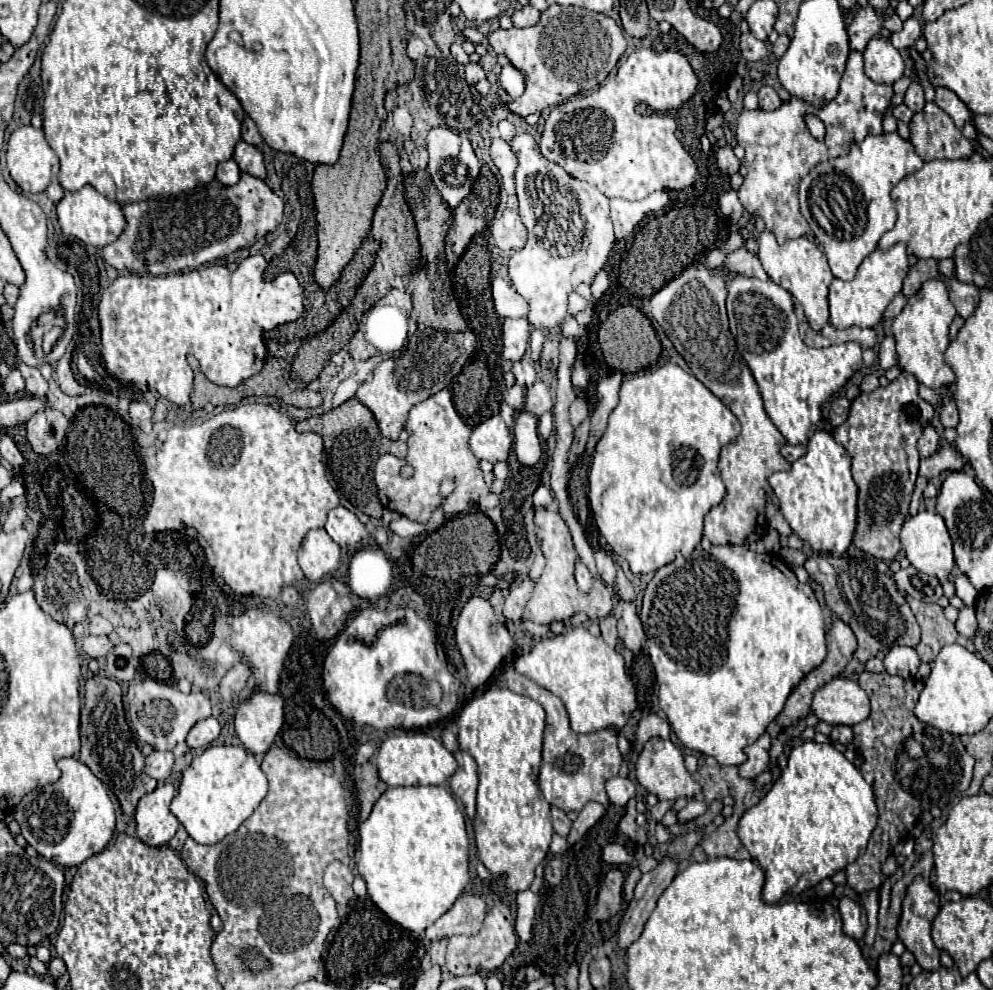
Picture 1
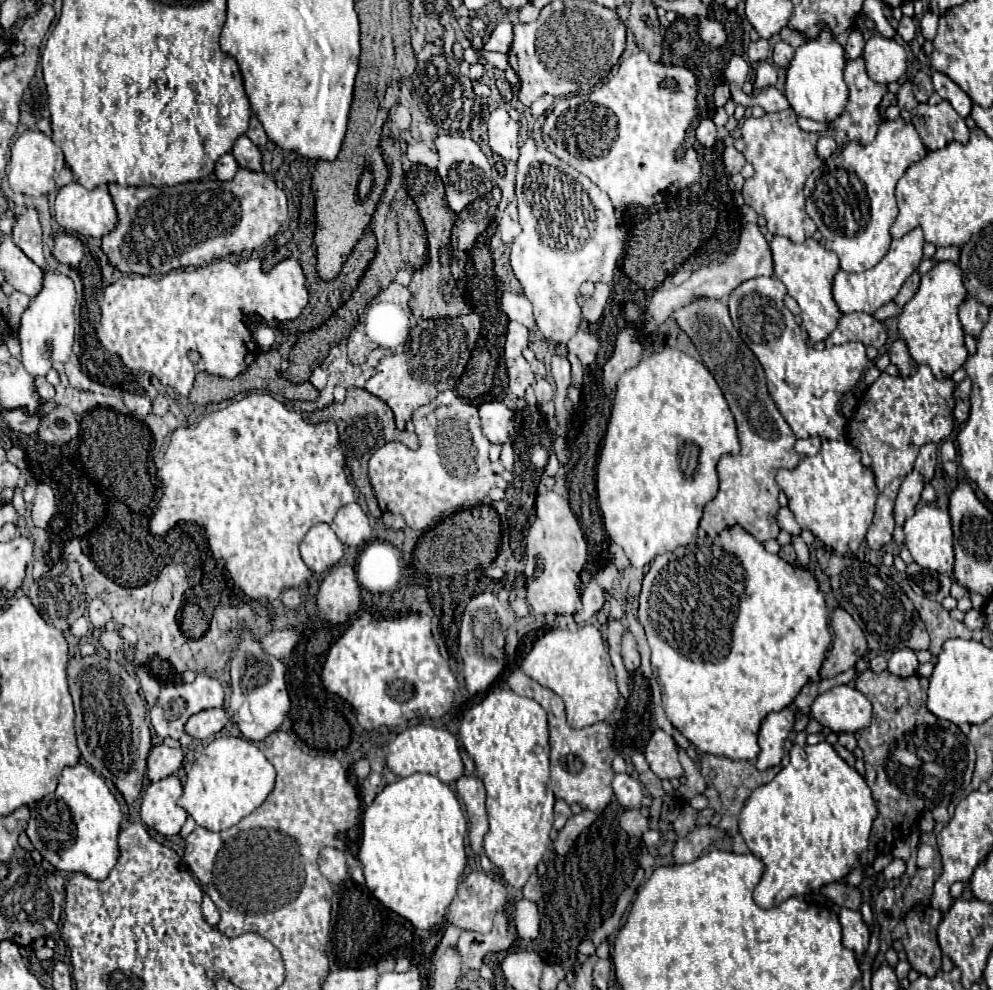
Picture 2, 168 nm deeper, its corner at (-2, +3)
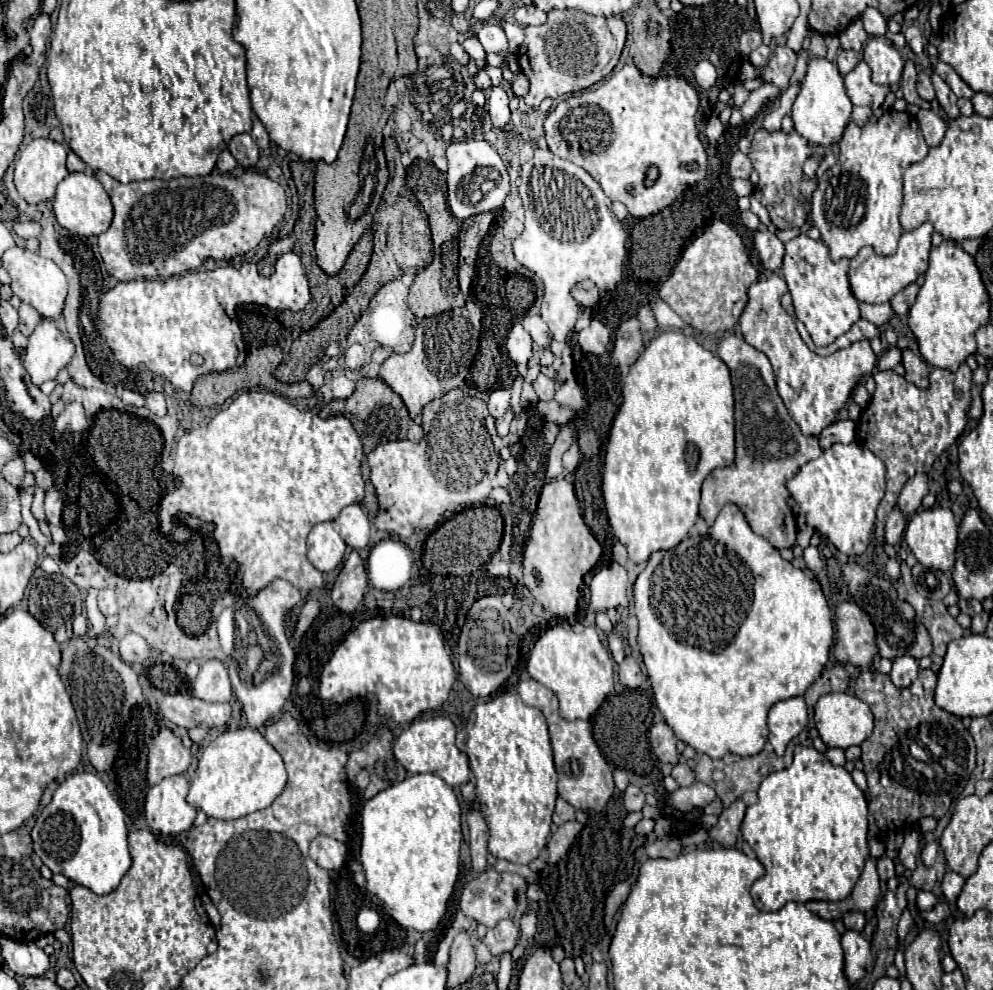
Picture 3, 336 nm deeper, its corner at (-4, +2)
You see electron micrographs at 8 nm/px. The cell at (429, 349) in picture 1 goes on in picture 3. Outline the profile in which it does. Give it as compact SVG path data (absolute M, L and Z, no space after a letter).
M474 302L440 316L424 318L416 328L412 348L406 354L392 354L380 366L380 378L402 398L410 418L416 418L428 402L442 398L448 390L464 384L464 378L478 352L480 320L482 310Z

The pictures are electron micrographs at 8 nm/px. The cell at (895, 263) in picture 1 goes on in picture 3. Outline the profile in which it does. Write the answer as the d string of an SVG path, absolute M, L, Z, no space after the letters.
M924 222L912 232L904 232L900 236L900 246L894 256L876 256L872 248L862 248L852 260L848 270L848 280L852 294L858 302L866 304L882 304L888 302L896 292L906 288L908 284L916 282L916 278L926 272L928 268L928 256L930 256L930 236L934 228L930 222Z

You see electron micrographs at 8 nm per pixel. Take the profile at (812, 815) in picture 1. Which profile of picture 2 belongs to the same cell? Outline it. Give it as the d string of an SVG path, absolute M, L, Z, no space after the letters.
M830 743L794 745L790 763L770 783L752 791L738 817L744 843L766 867L754 889L756 905L770 909L794 895L842 881L868 847L874 817L870 787Z

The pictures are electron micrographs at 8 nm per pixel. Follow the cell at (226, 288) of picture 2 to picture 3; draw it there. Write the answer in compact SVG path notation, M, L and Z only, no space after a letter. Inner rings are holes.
M294 252L282 254L276 260L276 270L270 278L260 276L256 266L244 262L240 268L234 266L220 266L216 270L202 270L188 272L182 276L170 276L166 280L132 280L132 282L118 282L112 290L104 294L100 300L100 322L106 344L112 348L114 358L128 369L134 369L144 364L158 376L164 376L174 388L190 392L194 380L200 374L208 372L224 372L228 368L238 366L238 342L242 340L240 326L234 320L236 308L240 304L262 304L272 310L290 310L298 312L310 302L308 280L302 268L300 258ZM196 352L204 358L202 366L190 364L190 354Z

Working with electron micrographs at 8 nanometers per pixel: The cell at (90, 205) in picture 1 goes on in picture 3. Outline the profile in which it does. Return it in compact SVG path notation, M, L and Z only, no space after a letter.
M74 172L68 174L56 190L54 196L54 214L62 228L66 228L70 234L80 236L100 236L106 232L112 224L112 202L102 184L94 178L90 172Z

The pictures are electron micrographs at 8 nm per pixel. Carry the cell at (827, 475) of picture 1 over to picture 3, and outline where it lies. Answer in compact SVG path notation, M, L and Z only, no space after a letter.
M856 442L852 444L834 444L828 450L822 452L816 460L806 462L798 474L786 482L786 488L790 496L796 500L798 512L804 514L804 520L810 528L818 530L822 536L826 536L842 554L862 554L868 544L870 544L870 532L874 530L874 520L876 520L876 508L880 500L884 498L886 482L884 482L886 466L876 454L872 454L868 448L858 446Z

